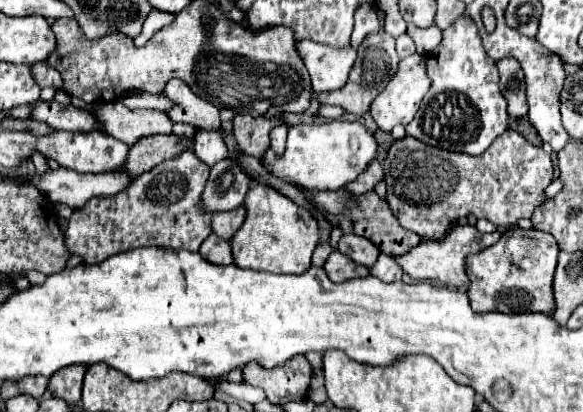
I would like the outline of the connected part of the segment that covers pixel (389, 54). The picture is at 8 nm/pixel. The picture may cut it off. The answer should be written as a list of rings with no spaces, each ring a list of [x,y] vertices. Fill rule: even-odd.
[[[380,31],[378,35],[368,35],[358,49],[358,59],[354,69],[350,71],[350,81],[346,83],[346,87],[334,93],[318,93],[316,99],[320,99],[322,105],[340,105],[352,115],[364,115],[370,109],[370,103],[374,101],[374,97],[388,85],[388,81],[396,73],[398,61],[400,57],[394,49],[394,37],[390,37],[384,31]]]

